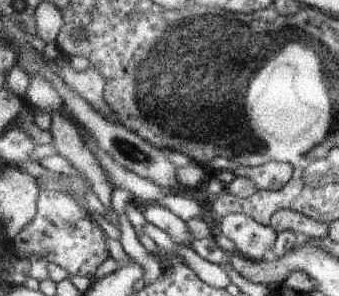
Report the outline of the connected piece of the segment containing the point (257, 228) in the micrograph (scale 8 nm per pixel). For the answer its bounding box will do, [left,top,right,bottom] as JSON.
[217,213,276,260]

